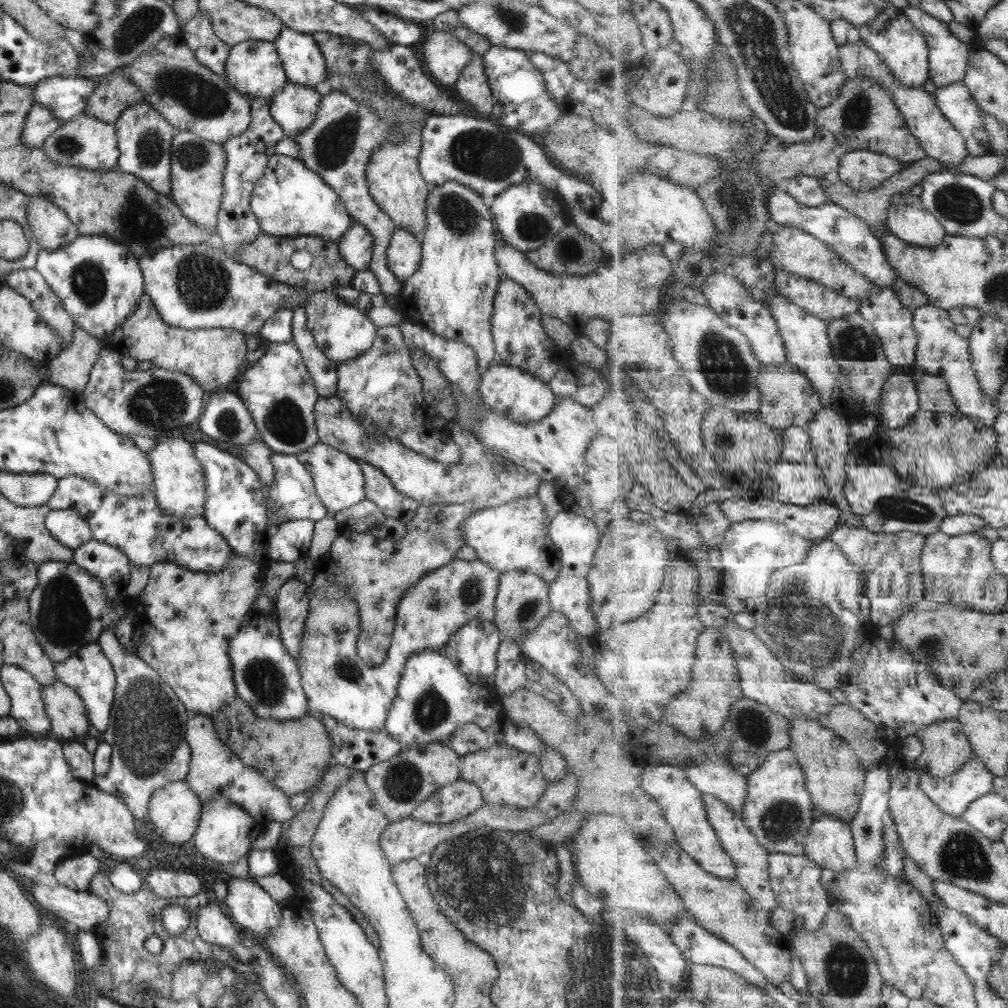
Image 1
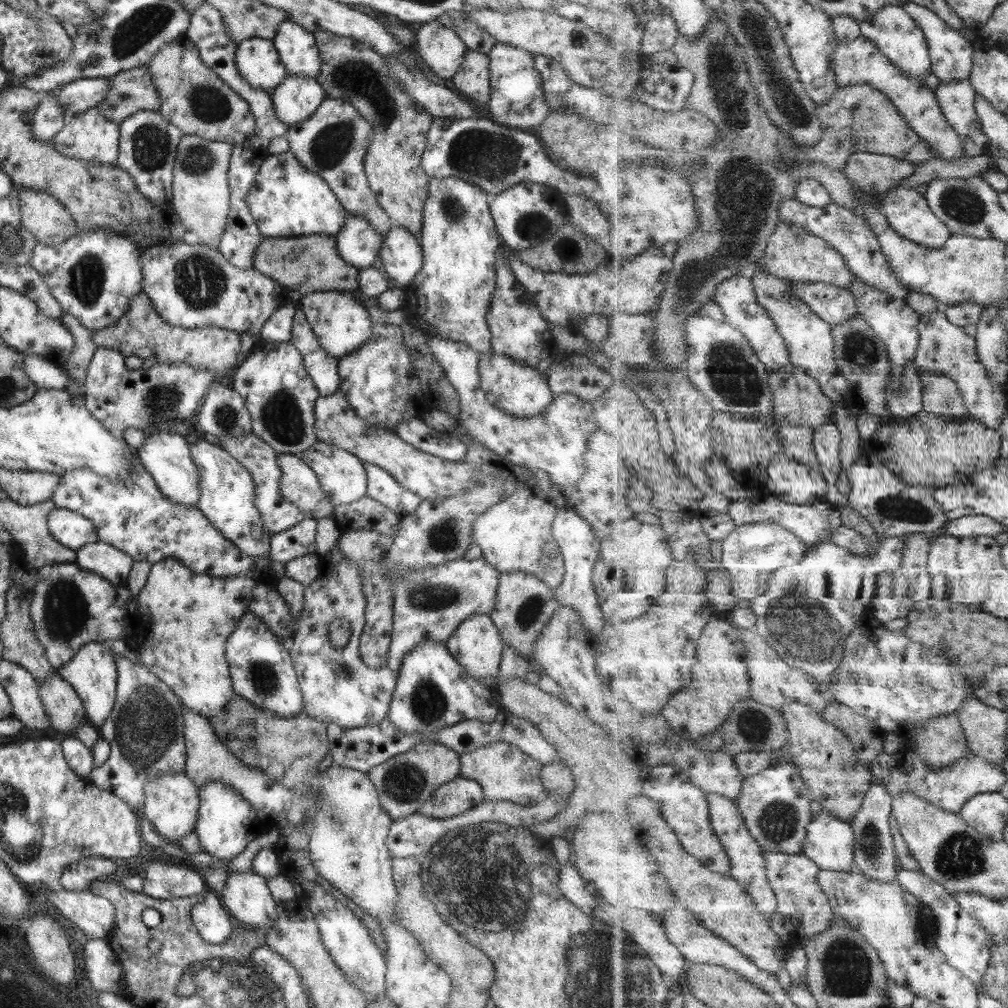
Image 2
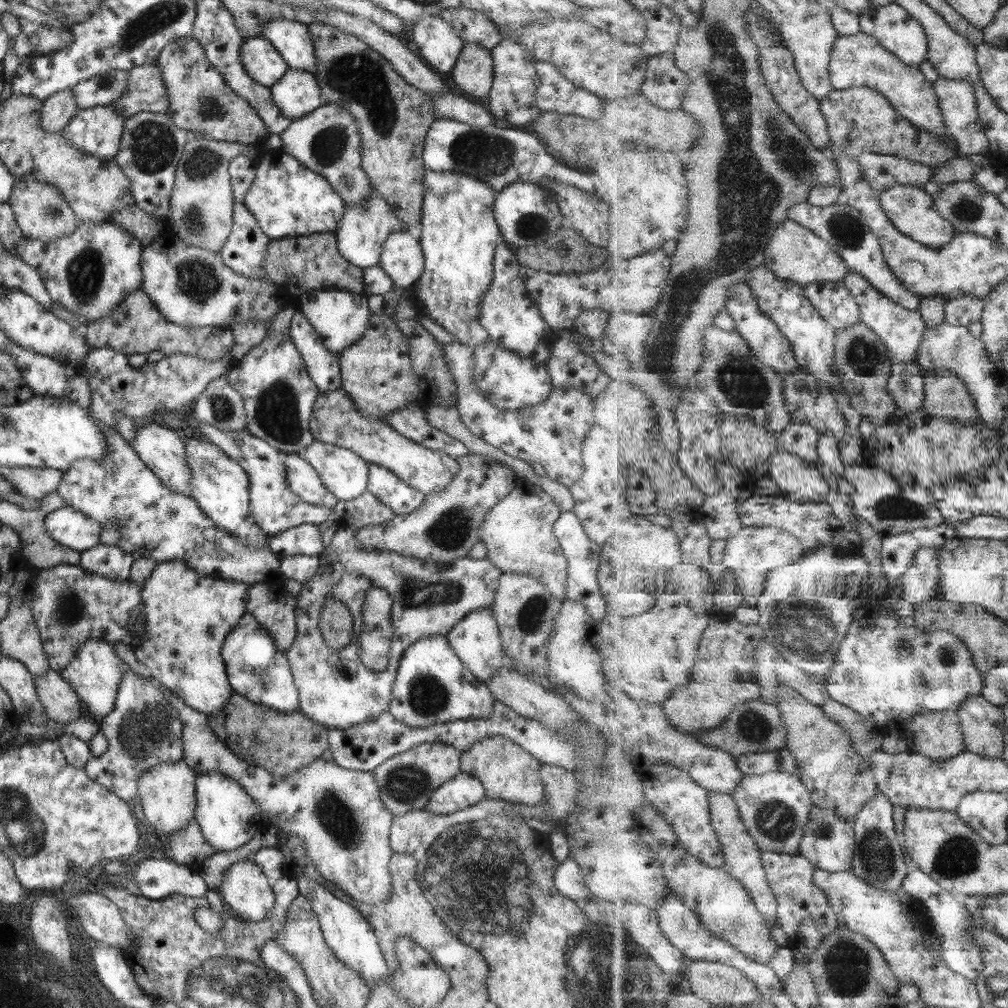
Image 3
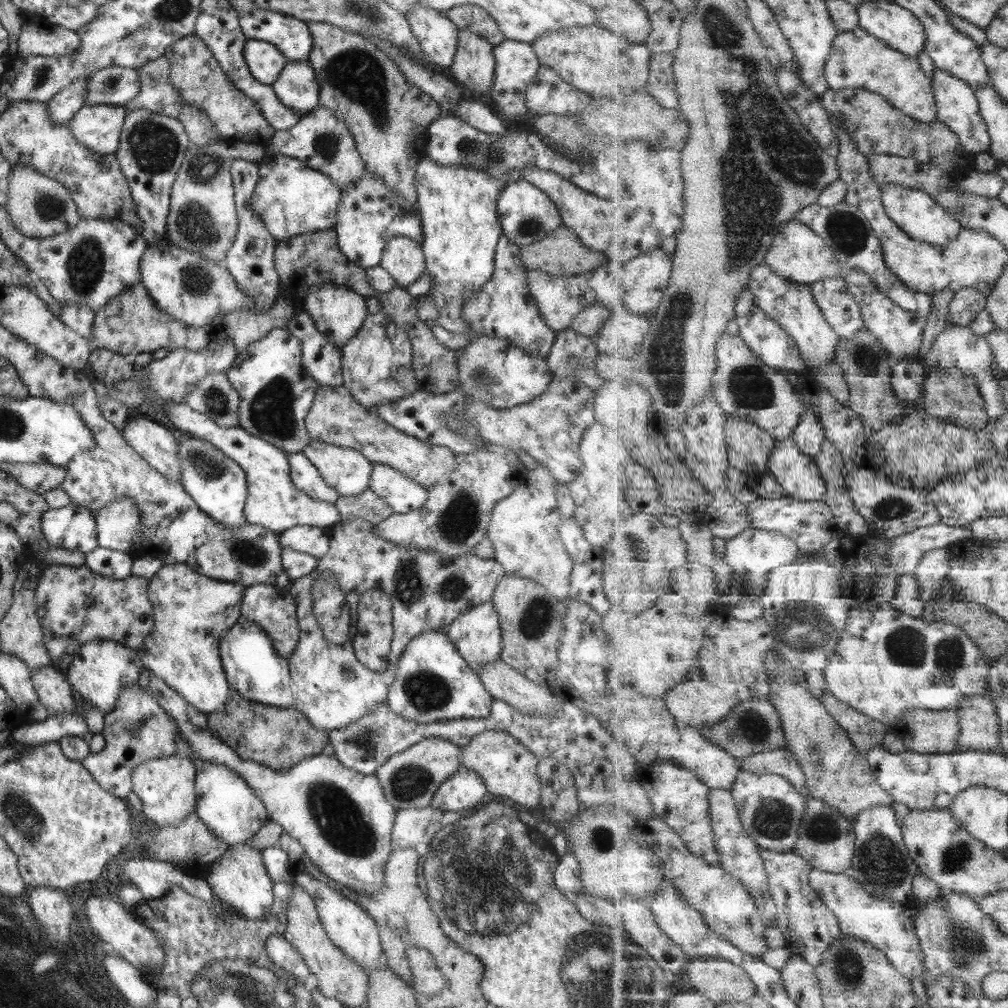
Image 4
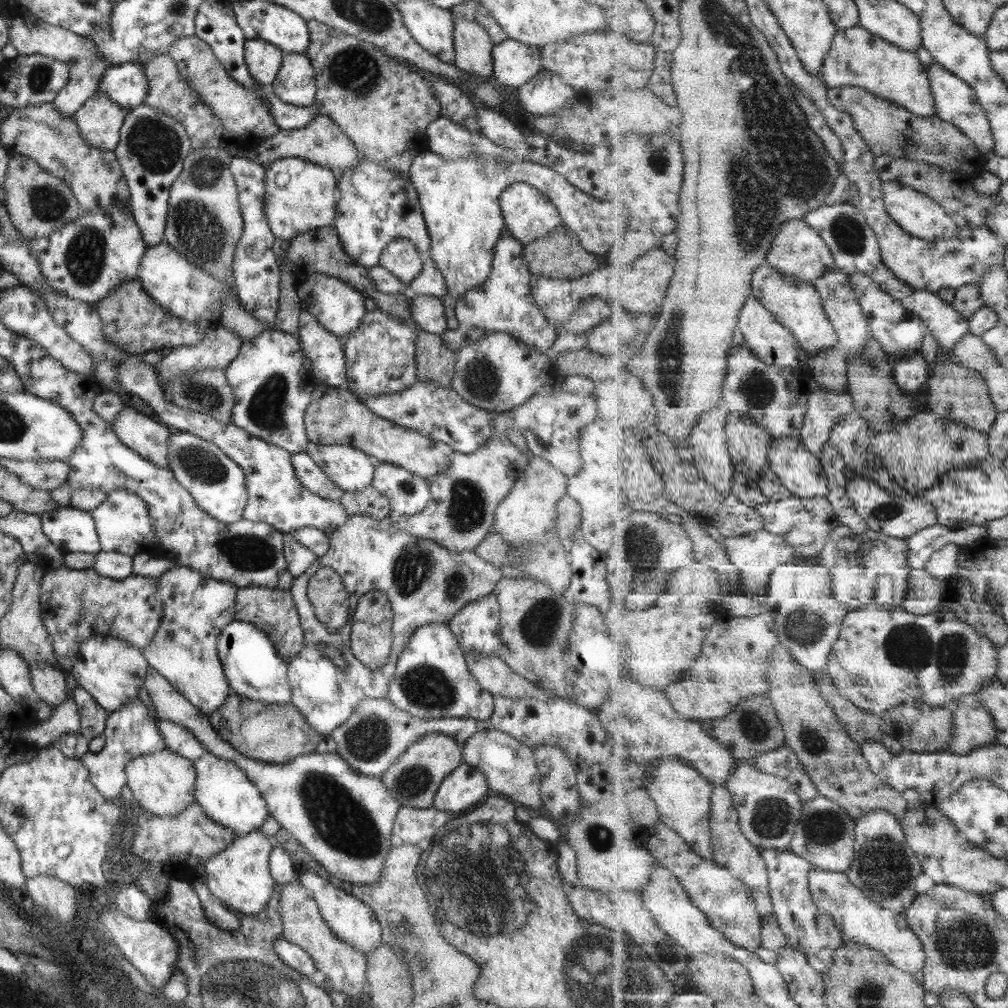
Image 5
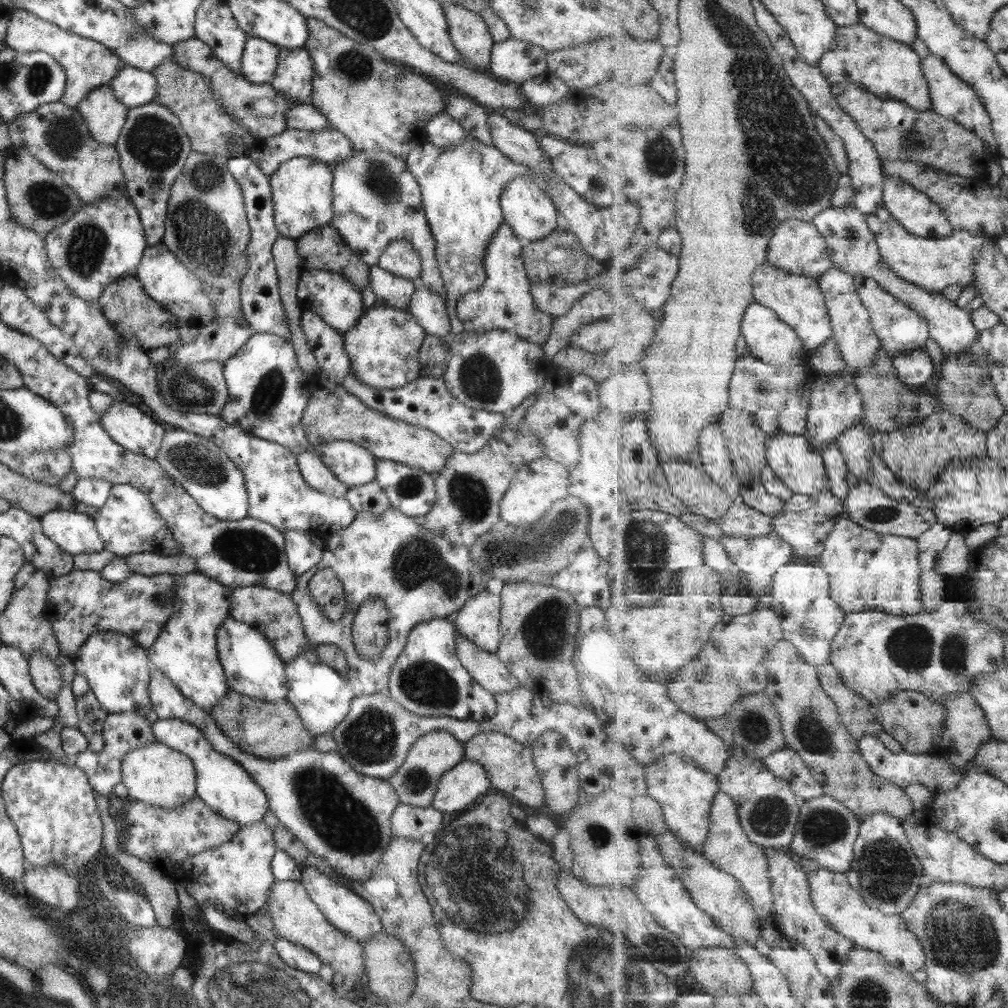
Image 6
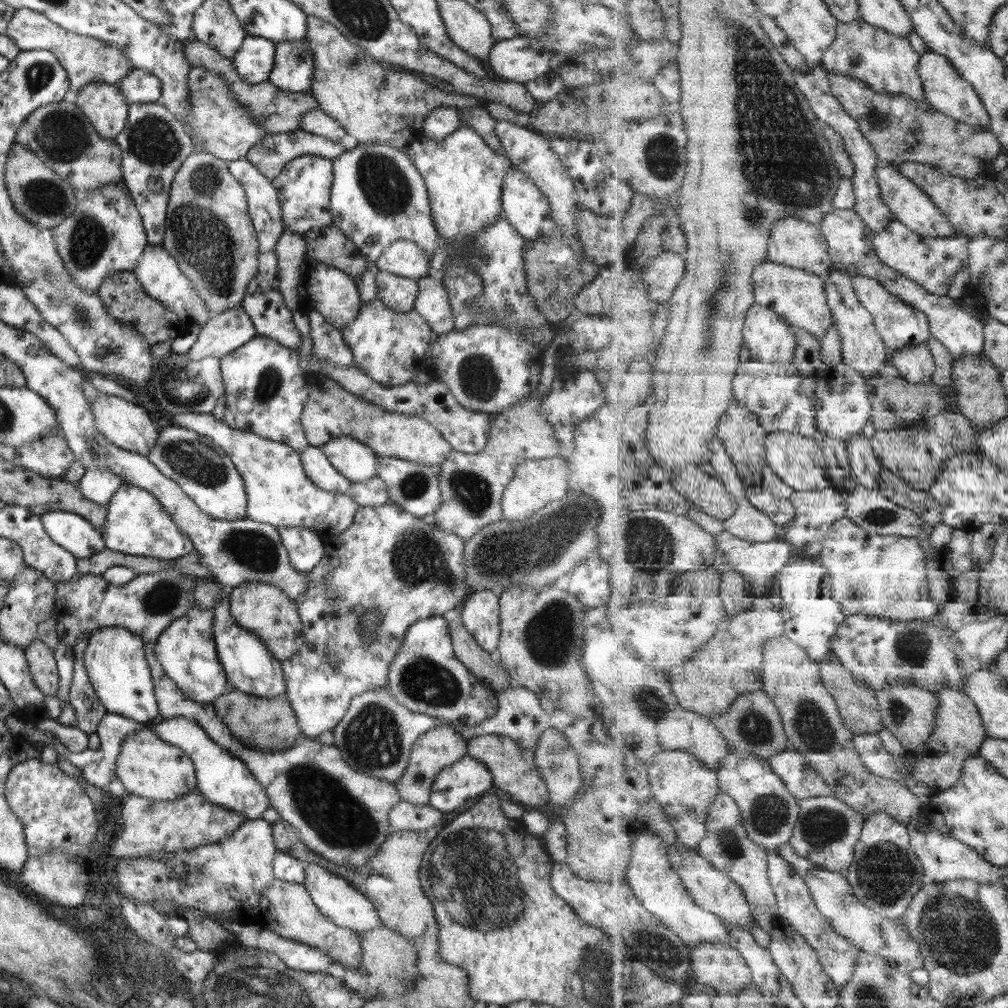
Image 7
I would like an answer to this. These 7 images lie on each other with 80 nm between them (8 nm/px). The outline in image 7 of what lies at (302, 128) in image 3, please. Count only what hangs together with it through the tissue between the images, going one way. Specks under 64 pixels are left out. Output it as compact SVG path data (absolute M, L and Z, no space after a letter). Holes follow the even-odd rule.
M295 129L281 134L265 134L263 138L260 138L251 146L245 157L270 182L279 174L283 165L291 159L308 154L309 156L320 156L332 161L345 151L346 149L339 141L311 134L301 129Z

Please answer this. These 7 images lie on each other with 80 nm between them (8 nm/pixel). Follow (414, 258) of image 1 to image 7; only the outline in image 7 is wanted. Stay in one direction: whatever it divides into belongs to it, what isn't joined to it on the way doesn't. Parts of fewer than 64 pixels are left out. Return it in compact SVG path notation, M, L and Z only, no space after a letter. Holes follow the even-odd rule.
M403 239L395 240L387 248L383 249L374 265L378 271L410 278L414 281L425 277L429 270L429 260L424 257L424 252L413 241Z

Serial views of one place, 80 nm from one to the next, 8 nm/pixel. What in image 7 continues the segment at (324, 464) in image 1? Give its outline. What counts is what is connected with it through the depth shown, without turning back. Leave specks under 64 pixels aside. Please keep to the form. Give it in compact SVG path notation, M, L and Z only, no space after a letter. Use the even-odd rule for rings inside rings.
M339 437L320 446L329 464L350 483L364 482L376 476L379 457L368 446L351 437Z

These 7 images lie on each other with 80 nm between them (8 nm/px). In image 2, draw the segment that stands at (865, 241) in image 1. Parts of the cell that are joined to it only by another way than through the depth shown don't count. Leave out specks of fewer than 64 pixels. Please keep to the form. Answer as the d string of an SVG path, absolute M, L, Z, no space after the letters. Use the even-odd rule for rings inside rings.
M797 198L783 201L780 206L780 214L782 222L801 226L810 231L811 234L830 243L835 250L839 251L839 254L843 255L850 269L867 284L906 302L906 298L909 297L909 290L902 285L898 275L890 267L890 262L882 251L882 243L879 242L878 235L871 228L867 216L851 210L850 207L839 206L833 202L827 206L818 207L799 202Z

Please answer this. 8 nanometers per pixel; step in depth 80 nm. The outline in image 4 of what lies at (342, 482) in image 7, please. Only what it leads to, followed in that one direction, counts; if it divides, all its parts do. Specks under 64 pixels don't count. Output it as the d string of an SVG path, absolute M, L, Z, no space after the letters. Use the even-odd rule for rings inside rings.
M286 453L289 465L289 474L293 486L313 498L317 502L328 502L333 505L338 499L338 494L327 486L317 469L301 453Z

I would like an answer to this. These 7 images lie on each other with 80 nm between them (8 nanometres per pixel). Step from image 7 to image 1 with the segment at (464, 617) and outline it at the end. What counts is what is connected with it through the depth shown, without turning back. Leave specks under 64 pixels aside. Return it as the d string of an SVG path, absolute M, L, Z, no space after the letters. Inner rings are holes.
M476 618L476 620L469 621L465 626L460 626L459 630L451 635L451 640L447 642L442 651L471 684L489 688L489 686L494 686L496 650L500 639L498 628L493 622Z

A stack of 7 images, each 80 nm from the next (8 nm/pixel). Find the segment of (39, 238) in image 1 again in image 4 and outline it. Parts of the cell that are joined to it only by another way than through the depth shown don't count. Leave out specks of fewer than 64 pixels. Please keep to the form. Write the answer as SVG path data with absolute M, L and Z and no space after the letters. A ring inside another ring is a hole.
M14 164L8 179L8 199L3 205L10 222L22 235L27 238L47 238L63 234L81 220L69 191L59 182L43 177L32 166Z

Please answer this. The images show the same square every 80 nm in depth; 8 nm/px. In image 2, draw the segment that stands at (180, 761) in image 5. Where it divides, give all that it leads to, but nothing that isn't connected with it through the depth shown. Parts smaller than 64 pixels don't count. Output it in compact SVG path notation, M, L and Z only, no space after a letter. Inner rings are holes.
M183 770L153 778L151 782L144 784L143 792L143 814L157 835L161 834L169 842L177 843L186 834L194 832L199 805L198 788L186 777Z

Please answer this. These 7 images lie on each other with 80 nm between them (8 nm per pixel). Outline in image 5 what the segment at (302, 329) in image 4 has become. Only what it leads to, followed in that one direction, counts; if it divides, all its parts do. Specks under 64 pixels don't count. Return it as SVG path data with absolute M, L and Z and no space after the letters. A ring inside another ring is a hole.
M300 311L298 322L298 341L302 356L308 360L309 373L327 386L344 387L343 340L321 328L317 319L307 311Z

